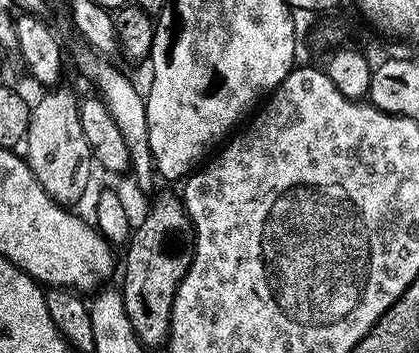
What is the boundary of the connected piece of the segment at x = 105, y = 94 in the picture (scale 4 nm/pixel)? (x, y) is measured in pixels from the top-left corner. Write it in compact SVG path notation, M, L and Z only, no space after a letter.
M89 47L82 48L77 53L77 69L98 89L94 90L111 111L111 119L115 119L115 124L123 134L123 143L127 143L127 151L129 152L131 174L133 173L134 179L137 180L138 187L149 189L153 185L153 177L155 178L155 166L147 135L147 111L142 90L137 90L129 82L128 77L112 65L112 60L106 59Z

